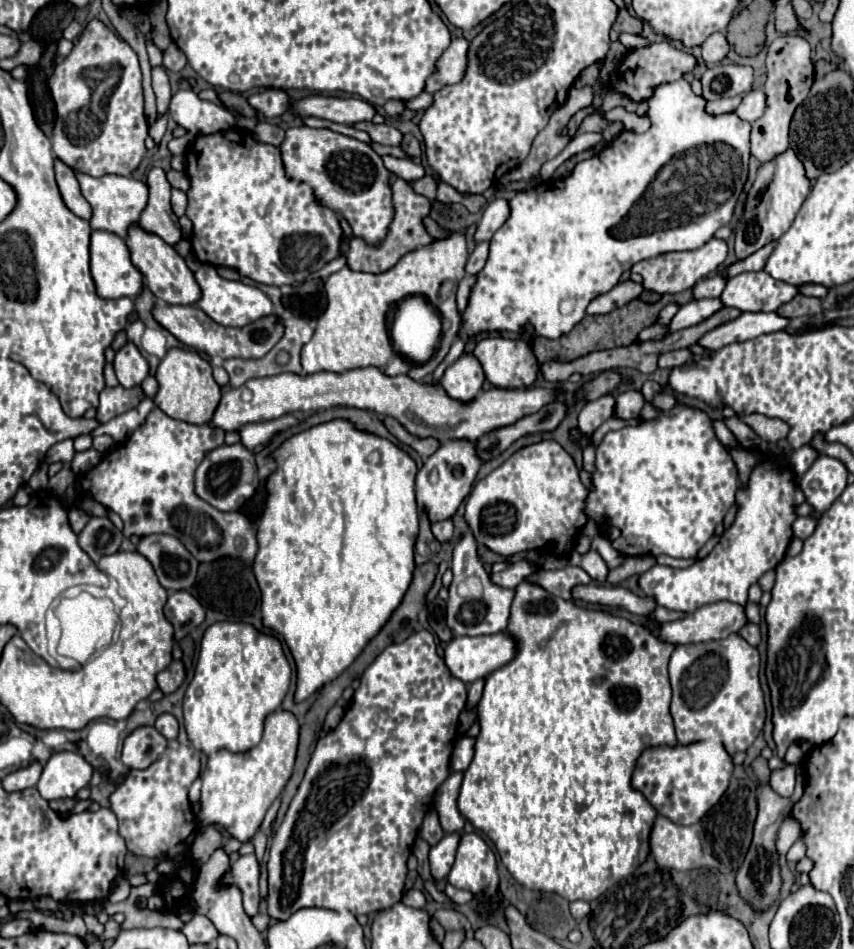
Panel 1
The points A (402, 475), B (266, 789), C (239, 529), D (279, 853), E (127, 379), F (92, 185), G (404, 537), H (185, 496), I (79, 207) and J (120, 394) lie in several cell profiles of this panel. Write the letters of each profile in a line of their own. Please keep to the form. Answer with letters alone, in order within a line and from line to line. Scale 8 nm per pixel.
A G
B
C H
D
E
F
I
J

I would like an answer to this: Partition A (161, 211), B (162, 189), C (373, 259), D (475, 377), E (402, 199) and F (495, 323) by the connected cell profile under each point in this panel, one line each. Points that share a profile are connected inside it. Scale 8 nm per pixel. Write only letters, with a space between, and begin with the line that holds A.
A B
C E
D
F

